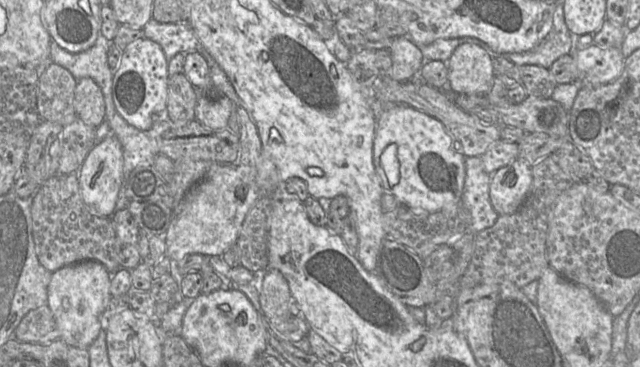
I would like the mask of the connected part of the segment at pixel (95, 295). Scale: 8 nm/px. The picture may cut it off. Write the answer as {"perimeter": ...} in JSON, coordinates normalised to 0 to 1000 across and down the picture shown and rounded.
{"perimeter":[[[128,711],[81,741],[73,831],[83,853],[94,924],[103,937],[136,951],[161,896],[161,864],[173,815],[177,744],[152,711]]]}

